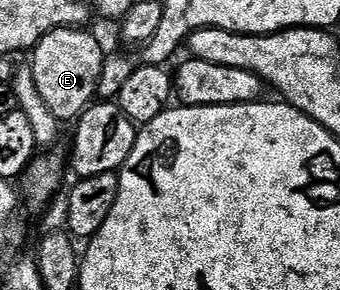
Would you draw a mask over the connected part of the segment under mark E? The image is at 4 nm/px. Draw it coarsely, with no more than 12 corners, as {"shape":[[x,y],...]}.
{"shape":[[86,28],[40,38],[28,67],[48,110],[77,121],[106,64]]}

